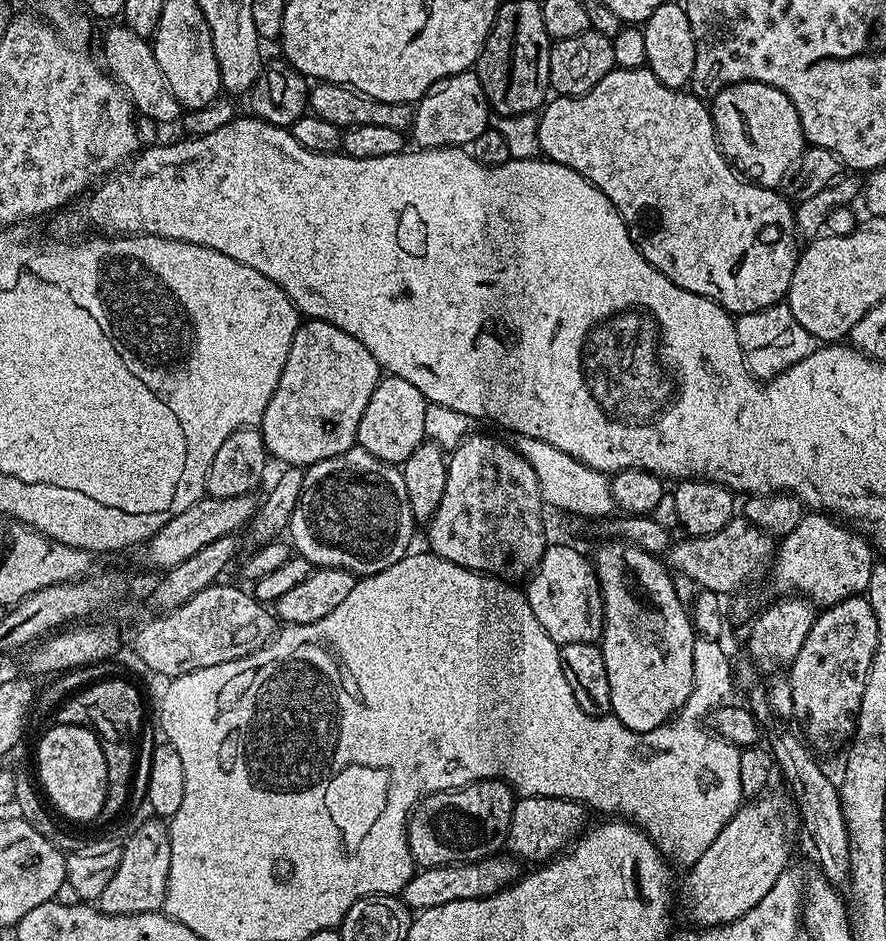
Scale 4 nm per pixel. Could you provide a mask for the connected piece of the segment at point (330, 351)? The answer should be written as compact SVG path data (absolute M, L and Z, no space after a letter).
M305 319L294 334L294 342L290 342L282 378L278 378L278 386L258 425L269 457L289 466L307 466L350 450L356 444L358 422L362 422L362 414L366 414L366 402L370 402L370 394L374 394L381 378L379 362L358 338L350 338L346 330L338 330L338 326L325 320Z

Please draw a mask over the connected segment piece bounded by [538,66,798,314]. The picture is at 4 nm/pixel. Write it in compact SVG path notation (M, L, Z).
M647 66L634 69L615 67L610 74L606 74L606 78L602 78L602 82L598 82L598 86L594 86L586 94L556 96L549 99L543 105L538 119L540 122L538 142L541 153L547 159L582 174L582 178L586 178L595 188L602 190L602 194L606 194L606 198L610 198L610 202L616 207L620 217L624 219L630 238L636 243L636 249L658 271L666 274L666 278L670 278L670 282L674 282L674 286L682 286L682 290L690 290L694 294L705 296L707 300L714 300L727 312L733 314L769 308L781 303L787 297L790 290L790 278L794 278L798 259L798 247L796 248L798 233L793 205L783 195L780 197L781 193L777 189L761 188L759 184L745 180L743 175L738 174L736 169L729 164L728 159L720 152L716 141L716 131L709 105L701 97L693 96L691 91L671 88L658 82L658 78L654 78L654 74Z

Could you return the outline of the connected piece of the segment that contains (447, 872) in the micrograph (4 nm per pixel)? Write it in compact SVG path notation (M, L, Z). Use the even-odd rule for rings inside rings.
M493 854L485 860L475 860L473 864L443 864L437 868L420 868L413 871L410 882L406 882L402 899L413 910L446 906L446 902L455 900L481 900L484 896L493 896L501 888L515 884L522 875L519 866L521 867L511 855Z

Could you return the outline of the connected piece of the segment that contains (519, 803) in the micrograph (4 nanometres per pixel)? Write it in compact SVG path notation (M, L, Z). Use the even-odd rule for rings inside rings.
M520 796L513 803L506 848L513 857L547 862L563 853L585 831L585 805L575 800L559 800L545 796Z

